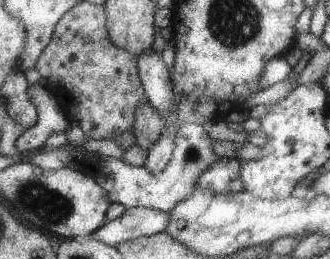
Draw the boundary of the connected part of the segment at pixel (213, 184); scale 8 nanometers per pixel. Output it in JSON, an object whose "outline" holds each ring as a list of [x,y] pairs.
{"outline":[[[229,157],[220,158],[214,164],[206,166],[199,184],[212,192],[243,192],[247,191],[246,182],[242,178],[242,162]]]}

